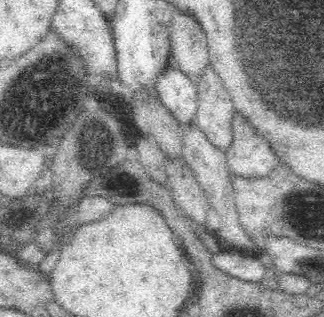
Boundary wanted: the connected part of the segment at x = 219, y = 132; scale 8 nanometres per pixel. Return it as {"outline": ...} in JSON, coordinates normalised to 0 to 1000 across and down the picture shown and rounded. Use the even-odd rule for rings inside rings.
{"outline":[[[648,199],[633,205],[608,256],[608,331],[596,385],[670,464],[701,470],[713,451],[722,331],[688,281],[679,243]]]}

